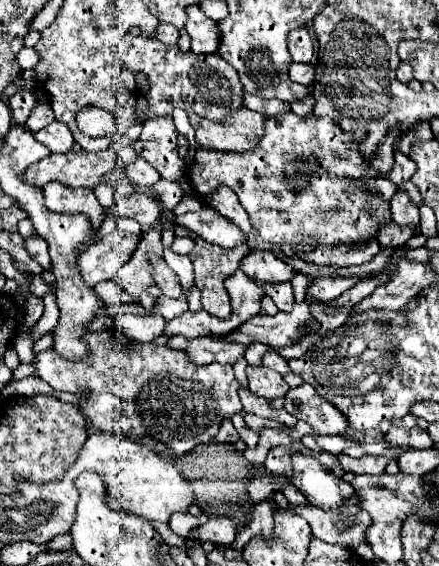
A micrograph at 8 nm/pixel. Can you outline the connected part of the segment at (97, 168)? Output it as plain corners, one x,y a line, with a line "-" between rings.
108,148
98,154
90,152
66,152
50,154
38,166
28,168
22,180
30,186
44,188
48,182
62,182
66,188
94,188
102,178
118,166
116,150

